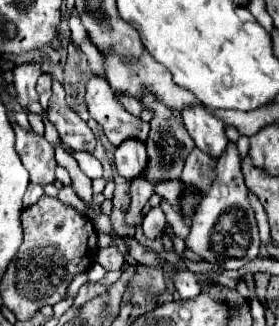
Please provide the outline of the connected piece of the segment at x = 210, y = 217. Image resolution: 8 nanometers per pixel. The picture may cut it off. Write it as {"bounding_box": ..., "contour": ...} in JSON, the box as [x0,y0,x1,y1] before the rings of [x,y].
{"bounding_box":[185,144,259,270],"contour":[[[229,144],[229,150],[221,156],[221,160],[217,160],[217,176],[209,192],[201,198],[201,206],[197,206],[197,212],[191,220],[191,232],[185,238],[185,246],[199,254],[201,260],[231,270],[237,270],[245,262],[251,262],[259,256],[259,230],[253,208],[247,202],[247,186],[243,182],[235,144]]]}

